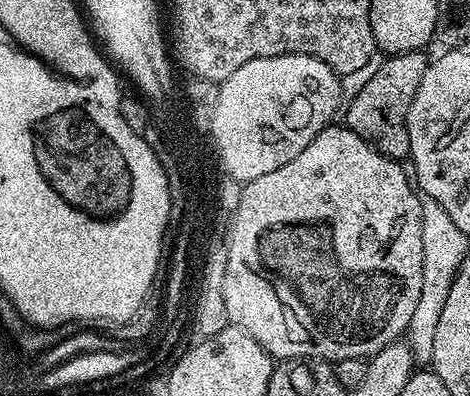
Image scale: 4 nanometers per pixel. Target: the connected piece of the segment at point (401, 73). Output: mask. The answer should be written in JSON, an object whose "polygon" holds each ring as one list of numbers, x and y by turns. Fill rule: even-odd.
{"polygon":[[418,50,388,55,385,63,372,71,370,81,366,81,366,85,362,85,362,89,358,89,358,93,347,100,343,112,343,122,351,131,358,133,382,154,397,161,408,155,408,110,430,62,429,56,424,54,423,50]]}

